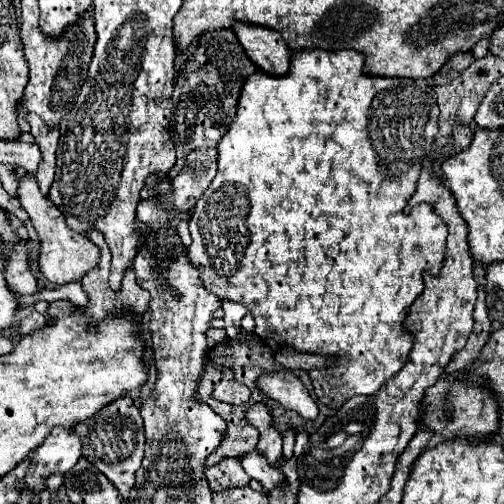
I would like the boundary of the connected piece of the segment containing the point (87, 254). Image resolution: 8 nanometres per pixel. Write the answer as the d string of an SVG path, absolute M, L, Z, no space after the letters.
M25 176L19 184L17 198L21 200L21 206L29 214L37 238L39 238L39 270L41 274L53 282L53 284L69 284L69 282L79 282L89 270L93 270L99 262L99 248L85 236L75 234L73 230L67 228L65 216L57 210L57 206L39 192L35 176Z

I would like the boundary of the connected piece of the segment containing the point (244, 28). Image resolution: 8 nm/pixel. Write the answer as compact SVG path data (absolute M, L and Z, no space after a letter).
M235 24L235 34L247 52L247 56L269 76L283 76L289 70L291 50L279 36L279 32L253 26L253 24Z

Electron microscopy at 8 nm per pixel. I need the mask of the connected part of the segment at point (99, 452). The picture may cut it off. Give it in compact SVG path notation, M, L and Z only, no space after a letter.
M121 396L111 404L107 404L105 408L101 408L91 418L73 426L73 430L77 436L81 436L83 456L111 480L111 484L119 492L121 502L125 502L129 498L129 490L135 486L135 472L141 466L145 448L143 418L139 414L139 408L133 404L129 396Z

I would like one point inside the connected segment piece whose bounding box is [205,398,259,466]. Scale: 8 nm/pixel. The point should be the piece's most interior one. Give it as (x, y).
(240, 438)

